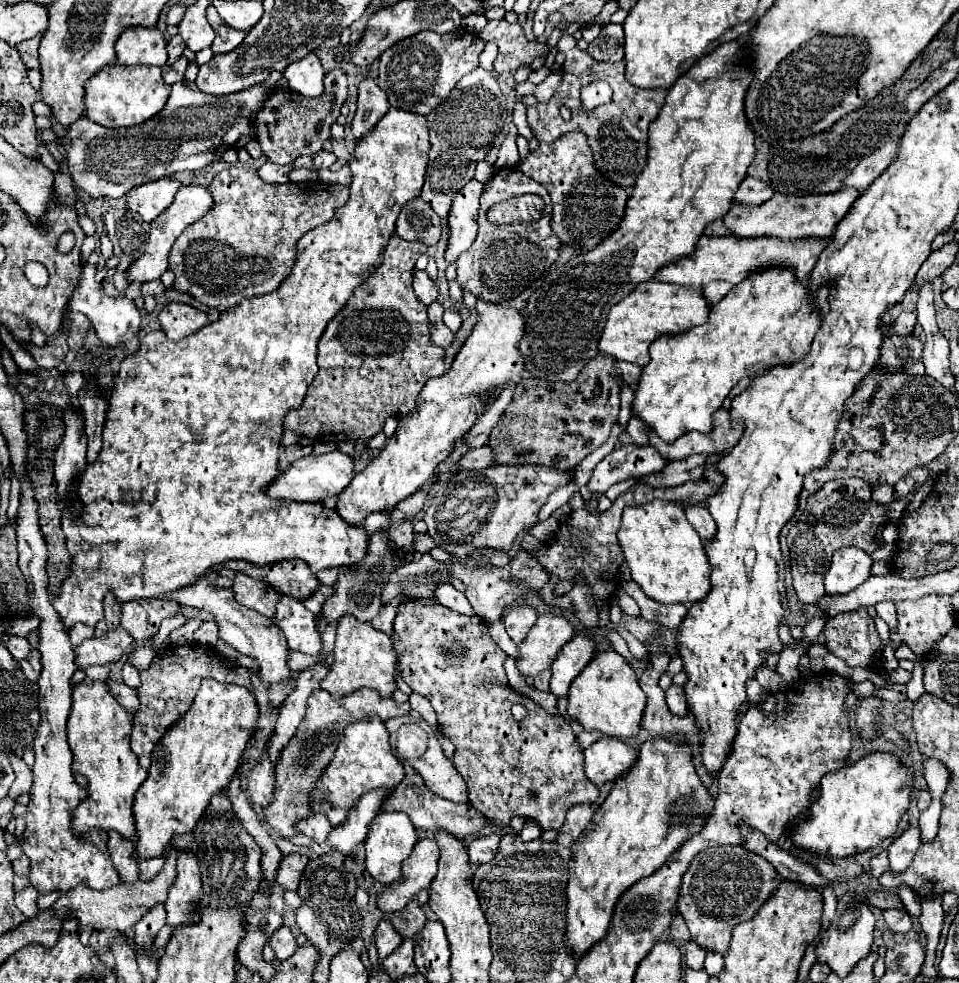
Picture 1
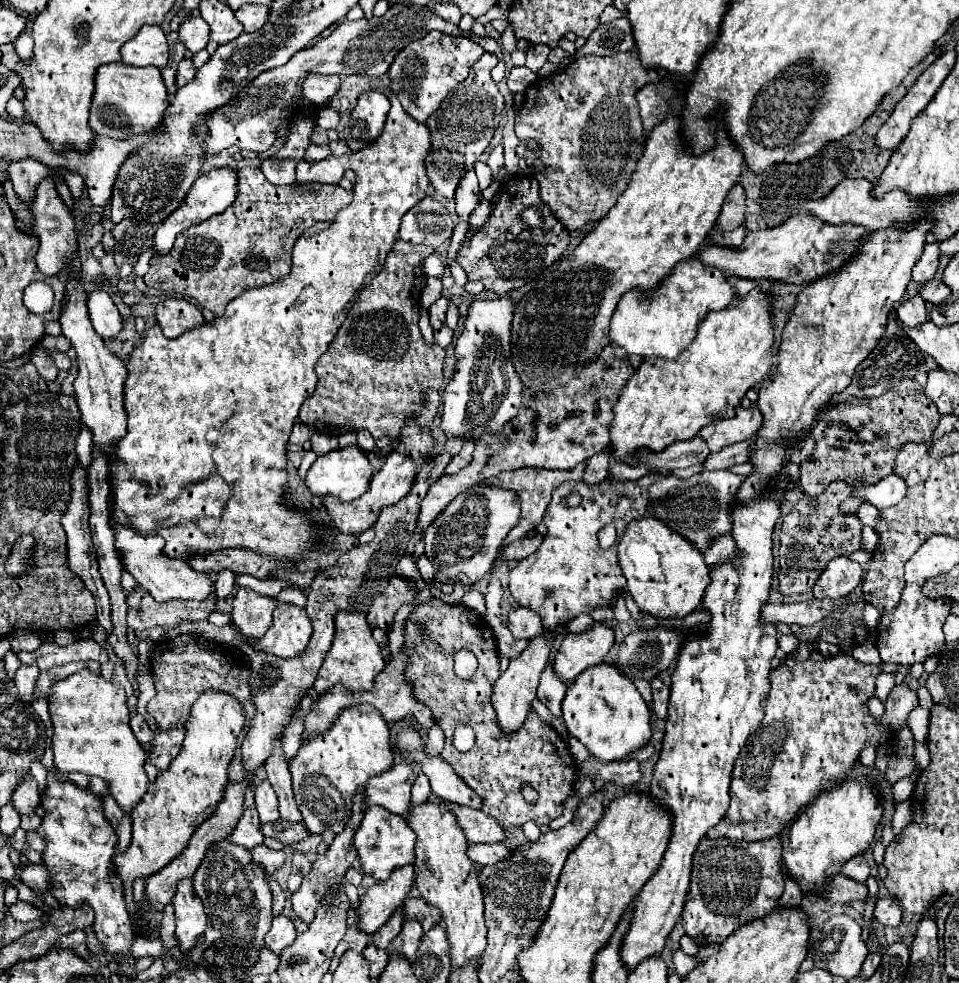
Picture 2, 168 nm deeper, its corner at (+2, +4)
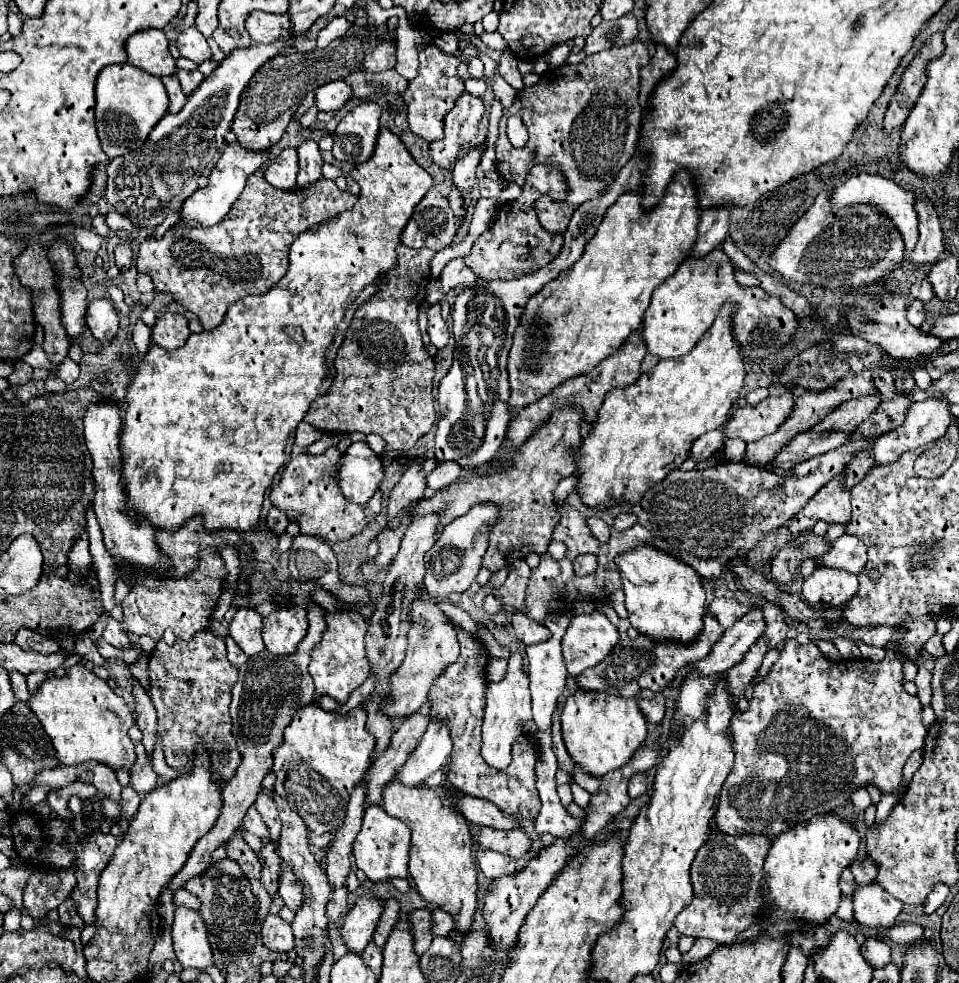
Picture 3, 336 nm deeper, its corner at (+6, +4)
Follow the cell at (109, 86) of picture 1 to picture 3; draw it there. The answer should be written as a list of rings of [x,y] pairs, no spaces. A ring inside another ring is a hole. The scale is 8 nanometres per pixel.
[[[128,63],[104,67],[96,81],[96,127],[108,159],[116,159],[140,149],[152,127],[164,117],[166,109],[168,95],[160,79]]]

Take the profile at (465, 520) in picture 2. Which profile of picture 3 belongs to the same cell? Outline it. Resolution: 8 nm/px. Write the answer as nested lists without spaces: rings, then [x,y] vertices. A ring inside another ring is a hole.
[[[482,503],[474,505],[466,515],[454,519],[450,525],[444,527],[442,535],[424,555],[426,561],[424,587],[432,599],[446,599],[450,593],[464,593],[472,585],[482,567],[482,557],[488,547],[488,533],[492,523],[496,523],[496,519],[498,507],[492,503]]]

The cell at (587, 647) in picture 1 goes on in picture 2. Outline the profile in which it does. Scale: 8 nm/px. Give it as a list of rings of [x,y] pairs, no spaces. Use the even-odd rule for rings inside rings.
[[[594,623],[584,633],[568,633],[554,657],[554,673],[564,683],[570,683],[582,671],[602,663],[612,645],[614,631],[602,623]]]

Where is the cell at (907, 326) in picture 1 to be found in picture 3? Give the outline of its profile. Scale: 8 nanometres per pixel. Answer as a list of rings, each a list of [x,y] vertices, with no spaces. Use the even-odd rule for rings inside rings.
[[[914,299],[914,301],[908,305],[908,321],[910,321],[914,327],[920,327],[924,319],[926,319],[926,307],[924,307],[922,301]]]

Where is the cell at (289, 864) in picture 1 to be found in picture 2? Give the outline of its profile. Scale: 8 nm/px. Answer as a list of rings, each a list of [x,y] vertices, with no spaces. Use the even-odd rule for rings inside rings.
[[[258,845],[258,847],[250,849],[250,853],[252,853],[252,857],[254,857],[256,863],[264,865],[264,869],[266,869],[268,875],[272,875],[274,871],[278,871],[282,867],[282,863],[284,863],[284,851],[274,851],[274,849],[268,849],[264,845]]]

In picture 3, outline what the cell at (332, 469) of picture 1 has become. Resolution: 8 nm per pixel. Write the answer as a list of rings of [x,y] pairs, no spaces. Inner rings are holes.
[[[366,441],[352,443],[348,453],[340,457],[340,489],[352,503],[366,505],[384,479],[382,459]]]

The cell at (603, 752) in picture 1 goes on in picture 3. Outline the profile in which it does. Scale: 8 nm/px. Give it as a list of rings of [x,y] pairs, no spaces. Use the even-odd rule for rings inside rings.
[[[638,773],[638,775],[634,775],[632,781],[630,781],[630,785],[628,785],[628,793],[630,793],[630,797],[636,799],[636,797],[644,795],[646,791],[648,791],[648,779],[646,779],[646,773]]]

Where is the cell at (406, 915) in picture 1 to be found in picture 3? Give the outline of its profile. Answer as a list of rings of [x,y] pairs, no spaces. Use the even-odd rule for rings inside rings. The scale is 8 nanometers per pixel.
[[[436,909],[432,913],[432,933],[434,935],[442,935],[442,937],[450,937],[454,933],[454,919],[448,911],[444,909]]]

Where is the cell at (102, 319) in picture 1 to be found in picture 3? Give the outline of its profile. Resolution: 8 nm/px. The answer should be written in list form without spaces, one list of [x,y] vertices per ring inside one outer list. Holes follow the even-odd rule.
[[[92,299],[86,309],[86,323],[98,341],[108,341],[118,333],[118,315],[110,301]]]

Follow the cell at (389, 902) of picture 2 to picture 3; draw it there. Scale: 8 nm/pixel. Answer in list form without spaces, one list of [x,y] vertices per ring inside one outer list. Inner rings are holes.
[[[364,895],[356,901],[356,905],[346,913],[344,925],[340,929],[342,941],[348,953],[362,955],[366,945],[372,939],[372,933],[382,915],[382,901],[370,895]]]

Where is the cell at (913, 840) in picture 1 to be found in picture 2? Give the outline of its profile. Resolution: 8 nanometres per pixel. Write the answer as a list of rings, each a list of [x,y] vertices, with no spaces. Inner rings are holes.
[[[910,799],[906,803],[898,803],[896,805],[896,813],[892,819],[892,829],[894,829],[894,837],[900,839],[900,831],[904,831],[904,827],[908,827],[908,823],[912,823],[912,803]]]

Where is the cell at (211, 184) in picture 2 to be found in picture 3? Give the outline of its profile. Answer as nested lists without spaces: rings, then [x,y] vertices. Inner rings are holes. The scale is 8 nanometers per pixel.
[[[230,143],[226,145],[226,149],[222,151],[222,157],[218,159],[216,167],[212,169],[210,177],[208,177],[208,185],[204,189],[198,189],[196,193],[192,193],[184,205],[182,205],[182,217],[180,221],[184,221],[186,225],[216,225],[220,223],[220,219],[224,219],[232,207],[232,203],[240,197],[240,193],[244,191],[244,185],[248,181],[248,177],[252,173],[256,173],[266,161],[268,161],[270,151],[248,151],[244,147],[240,147],[240,143]]]

